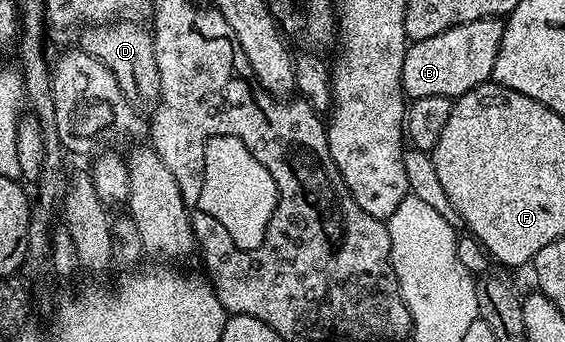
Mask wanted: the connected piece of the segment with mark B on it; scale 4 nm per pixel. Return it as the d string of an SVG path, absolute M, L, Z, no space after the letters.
M501 17L481 18L448 28L436 36L428 36L428 40L410 42L402 69L403 94L410 100L424 96L444 96L453 100L491 81L503 25Z

